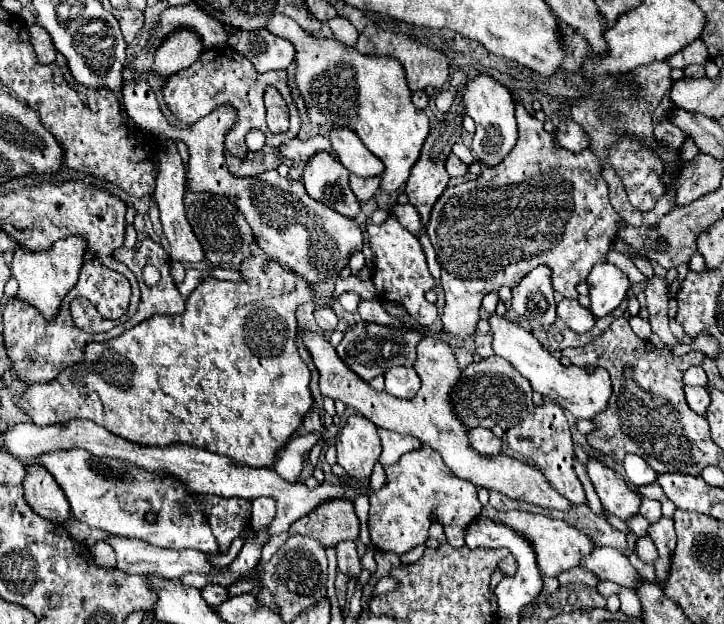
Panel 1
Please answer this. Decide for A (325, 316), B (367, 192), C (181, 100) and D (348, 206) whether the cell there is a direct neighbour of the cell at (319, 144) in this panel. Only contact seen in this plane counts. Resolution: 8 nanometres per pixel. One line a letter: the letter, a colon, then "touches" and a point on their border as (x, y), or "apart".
A: apart
B: apart
C: touches (286, 140)
D: touches (318, 152)

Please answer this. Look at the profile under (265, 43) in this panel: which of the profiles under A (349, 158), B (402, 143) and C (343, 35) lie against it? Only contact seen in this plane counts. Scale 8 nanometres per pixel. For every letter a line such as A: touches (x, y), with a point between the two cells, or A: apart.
A: apart
B: touches (284, 39)
C: apart

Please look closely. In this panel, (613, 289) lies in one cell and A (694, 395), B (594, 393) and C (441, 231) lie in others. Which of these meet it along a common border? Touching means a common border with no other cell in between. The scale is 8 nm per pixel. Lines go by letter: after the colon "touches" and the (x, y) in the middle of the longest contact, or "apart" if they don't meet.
A: apart
B: apart
C: touches (594, 266)

